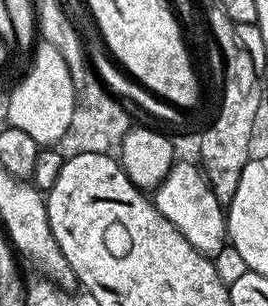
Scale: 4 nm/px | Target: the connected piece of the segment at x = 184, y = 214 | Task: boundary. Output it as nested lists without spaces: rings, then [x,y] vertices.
[[[173,162],[170,173],[154,192],[154,202],[162,217],[175,225],[178,233],[182,233],[182,237],[186,237],[194,249],[206,256],[215,257],[228,243],[226,211],[216,199],[204,172],[195,162],[192,163]]]

